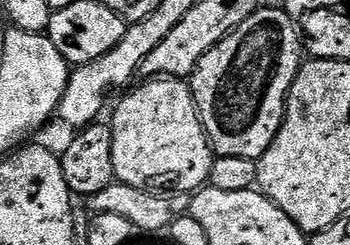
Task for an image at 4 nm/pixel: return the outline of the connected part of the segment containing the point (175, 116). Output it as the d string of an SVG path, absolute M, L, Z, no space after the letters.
M167 76L141 83L140 87L129 89L115 103L116 111L115 106L111 111L116 181L153 192L195 192L201 189L210 176L214 151L196 111L191 85Z

